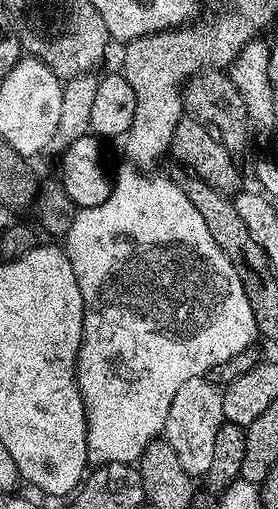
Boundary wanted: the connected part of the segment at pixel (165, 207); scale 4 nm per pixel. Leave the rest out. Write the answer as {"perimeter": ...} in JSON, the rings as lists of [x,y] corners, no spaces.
{"perimeter":[[[125,168],[118,177],[116,173],[110,197],[100,207],[75,212],[72,227],[64,238],[64,248],[84,299],[78,390],[86,408],[86,456],[95,466],[137,462],[144,447],[163,436],[168,407],[172,407],[180,386],[193,377],[206,377],[212,367],[240,355],[259,336],[240,275],[236,275],[228,255],[212,239],[204,215],[192,207],[181,184],[169,176],[150,177],[154,175]]]}

